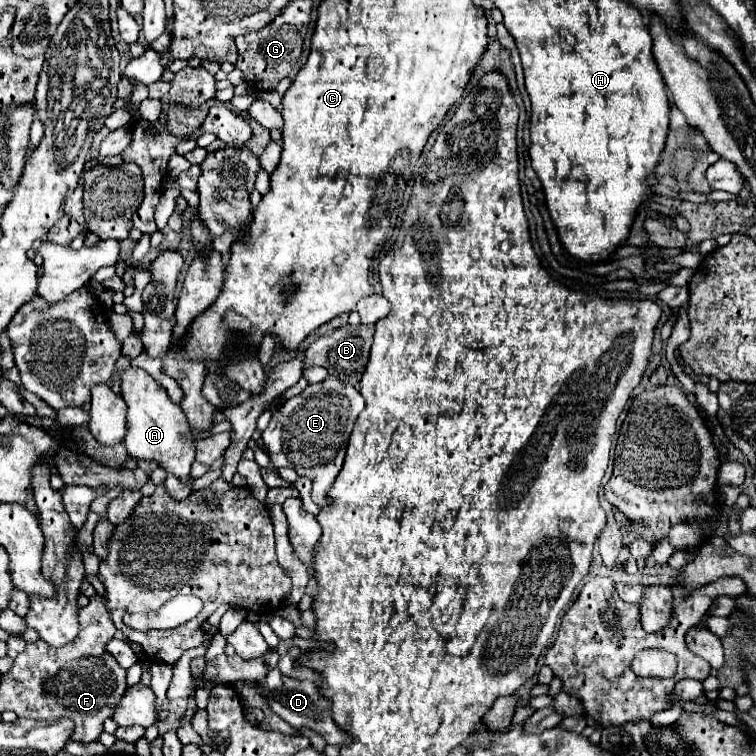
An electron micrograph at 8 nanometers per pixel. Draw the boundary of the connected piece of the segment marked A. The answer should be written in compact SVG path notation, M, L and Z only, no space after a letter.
M129 367L121 373L123 379L123 399L127 403L127 437L125 447L133 459L155 459L169 473L177 475L181 481L189 481L191 463L195 461L195 443L187 439L187 419L177 403L173 403L167 391L143 369Z

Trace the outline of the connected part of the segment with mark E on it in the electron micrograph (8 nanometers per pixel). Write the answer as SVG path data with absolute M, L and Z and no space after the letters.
M327 377L317 385L307 385L303 393L287 399L283 407L273 415L267 429L261 433L273 465L277 469L291 467L299 477L311 479L311 497L321 507L327 505L327 493L343 467L347 441L363 407L365 401L353 385L335 377Z

